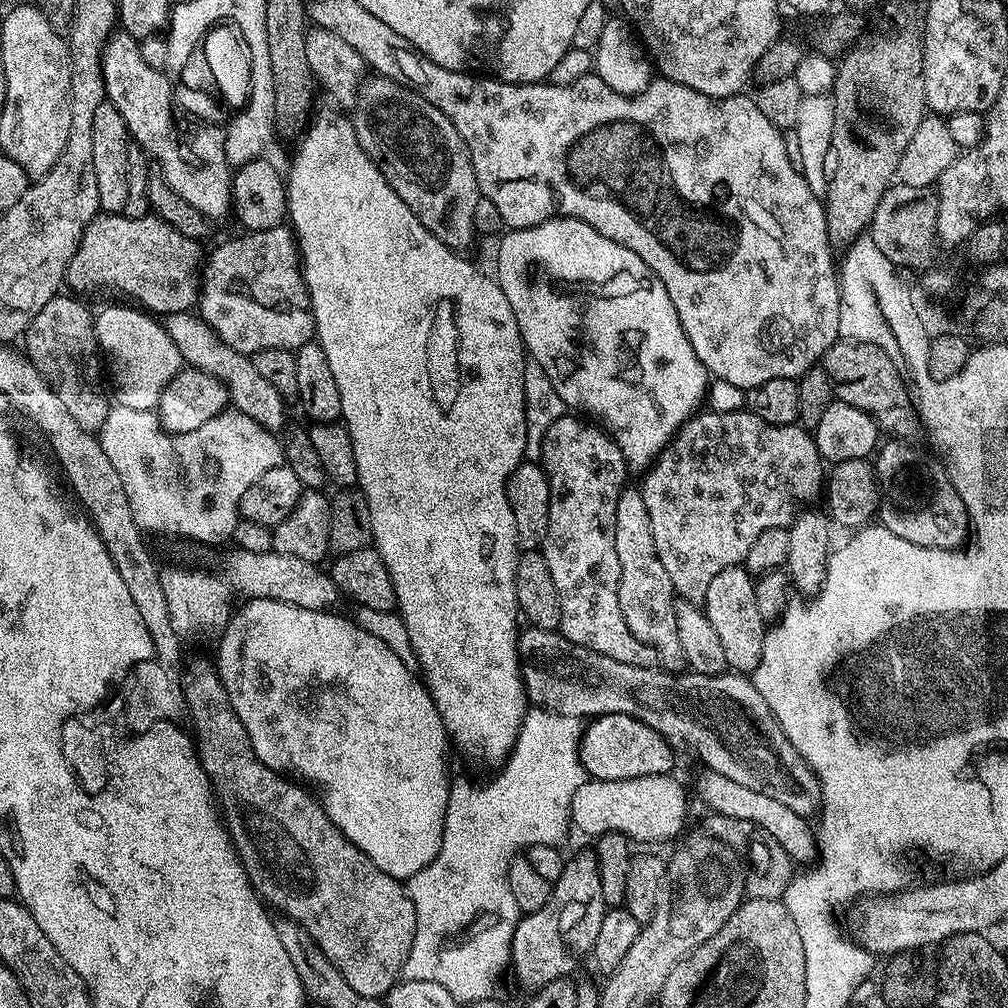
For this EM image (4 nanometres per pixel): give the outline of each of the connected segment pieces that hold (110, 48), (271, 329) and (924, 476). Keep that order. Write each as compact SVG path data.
M120 30L108 37L102 53L102 70L107 103L113 104L118 114L122 114L129 137L151 157L174 194L186 198L194 210L206 217L229 215L233 169L224 153L225 129L192 118L184 128L183 140L176 129L176 116L172 113L174 97L171 80L161 69L151 68L146 63L138 40L126 31Z
M288 226L271 228L265 232L245 231L225 244L220 244L212 253L207 253L202 264L202 279L198 284L198 316L215 332L216 336L234 350L251 354L258 350L286 348L295 350L313 339L316 323L304 286L300 254L296 237Z
M886 440L879 445L874 456L877 481L884 483L885 480L888 483L888 489L885 487L880 493L879 523L890 530L892 536L911 544L957 549L963 543L970 525L966 506L948 477L947 468L935 455L927 456L922 449L904 440Z

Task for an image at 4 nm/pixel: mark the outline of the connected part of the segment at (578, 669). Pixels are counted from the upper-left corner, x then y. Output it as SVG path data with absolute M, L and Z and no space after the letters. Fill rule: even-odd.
M525 629L516 642L519 675L527 699L535 707L577 718L630 714L663 736L673 749L680 750L685 744L697 752L711 771L726 774L726 778L758 790L758 794L767 794L805 818L817 811L820 781L789 742L747 675L731 670L711 676L691 670L675 673L659 667L630 666L578 646L559 631Z

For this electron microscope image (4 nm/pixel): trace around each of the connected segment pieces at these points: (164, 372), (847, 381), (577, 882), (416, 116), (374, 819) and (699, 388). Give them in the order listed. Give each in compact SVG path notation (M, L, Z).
M128 306L132 308L104 308L101 312L97 311L95 313L94 319L96 321L96 341L100 344L100 350L102 353L103 363L106 365L106 376L112 379L112 388L116 391L116 400L115 403L122 408L129 408L130 410L142 410L143 412L151 412L153 409L159 405L160 395L164 393L164 389L168 387L168 383L179 374L182 361L180 358L180 351L178 350L178 346L174 346L174 342L170 338L170 334L168 333L167 327L163 323L160 324L159 319L153 318L147 311L141 310L136 306Z
M839 339L834 346L830 346L830 350L824 352L822 367L828 380L832 383L835 399L870 413L872 419L881 429L904 428L911 420L914 420L913 397L910 395L903 378L899 376L898 370L894 368L891 359L878 346L851 343L845 339Z
M595 851L569 855L565 859L562 874L552 884L552 893L546 906L542 906L542 910L521 915L516 923L510 972L516 975L517 982L524 988L539 990L550 982L571 977L571 972L591 953L605 911Z
M383 78L370 84L359 101L360 113L354 116L362 150L366 150L386 182L414 210L426 230L433 232L447 248L465 250L478 236L476 207L482 197L462 134L454 130L454 122L442 110L411 88Z
M248 600L245 605L245 608L239 609L239 607L237 607L235 611L233 611L231 619L227 621L227 628L218 640L218 642L220 642L220 653L218 653L217 656L214 656L214 663L216 665L216 671L220 673L220 680L224 683L226 694L230 698L230 706L234 706L234 714L238 714L242 726L246 726L246 734L254 746L254 754L258 754L258 758L267 768L273 768L275 772L287 774L289 777L295 778L297 781L303 782L305 785L313 784L313 786L316 787L317 793L315 792L315 795L318 797L320 807L324 809L325 814L330 818L330 822L334 822L336 829L339 830L340 833L354 846L358 846L358 850L362 850L362 854L366 854L366 858L370 858L370 862L374 862L374 866L378 866L378 870L390 874L398 881L408 881L411 876L418 874L418 870L422 870L436 857L438 850L442 846L444 819L446 818L448 790L450 787L450 775L448 776L448 768L444 765L444 740L446 744L444 723L438 714L438 710L434 706L432 696L428 693L428 689L423 679L418 678L417 673L413 671L413 669L405 666L402 660L398 658L392 650L390 650L390 646L386 646L386 642L378 642L378 638L374 638L374 634L362 630L359 624L356 623L355 619L348 617L347 620L344 616L335 616L337 613L332 610L315 612L314 610L306 610L305 608L299 608L298 606L290 606L286 602L278 602L277 600Z
M553 216L543 220L538 226L505 231L499 237L498 243L500 245L496 248L494 279L500 285L502 294L506 294L510 310L514 310L514 318L518 322L518 330L524 340L527 355L544 371L546 378L550 378L554 390L558 390L558 398L562 398L562 402L569 409L591 418L612 437L614 443L622 450L625 465L632 467L633 464L634 467L643 469L660 455L664 445L697 411L696 406L699 402L701 404L710 386L710 373L694 354L682 330L682 324L678 322L678 310L674 310L674 302L670 302L670 294L666 294L666 286L662 286L662 278L658 278L654 270L650 270L650 266L646 266L646 262L642 262L642 258L634 254L634 250L598 234L594 226L573 216Z

